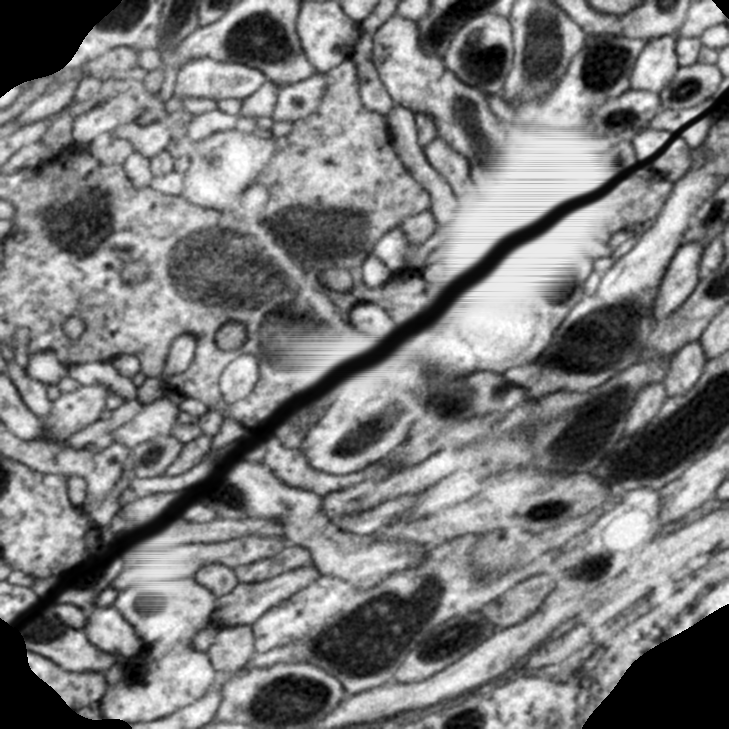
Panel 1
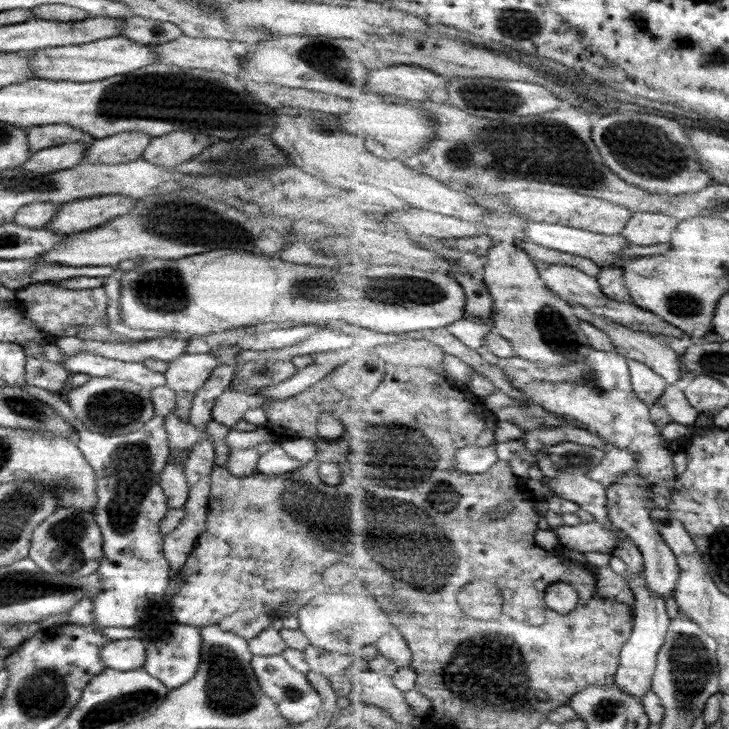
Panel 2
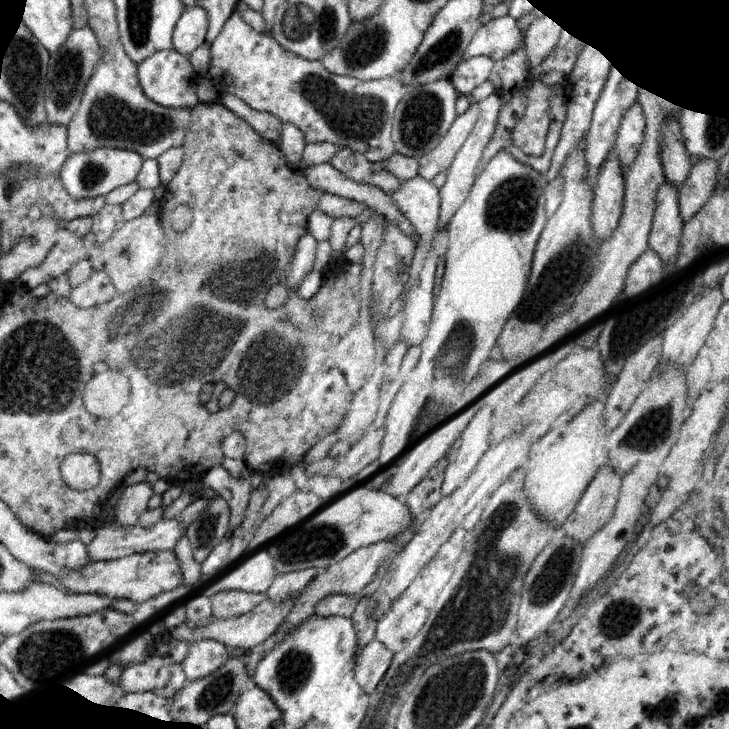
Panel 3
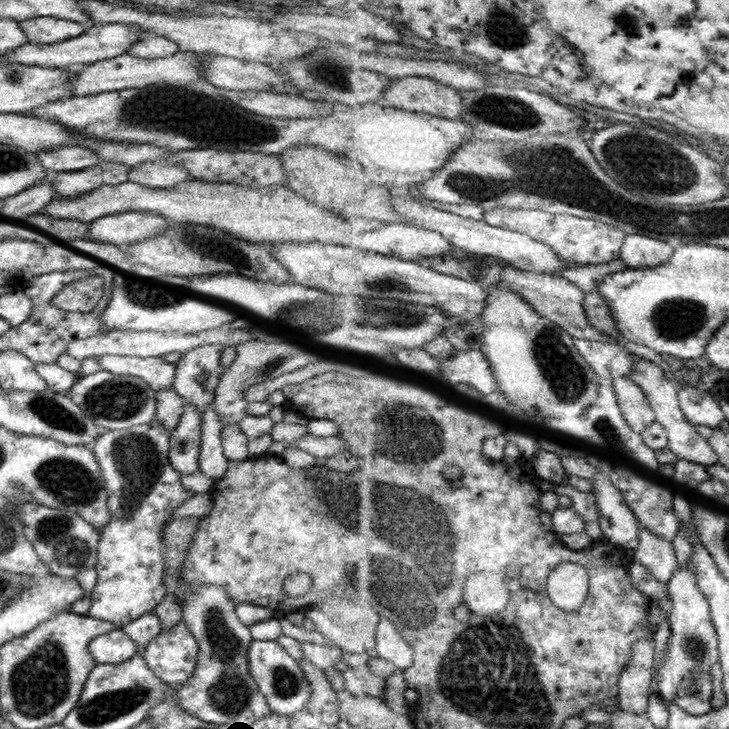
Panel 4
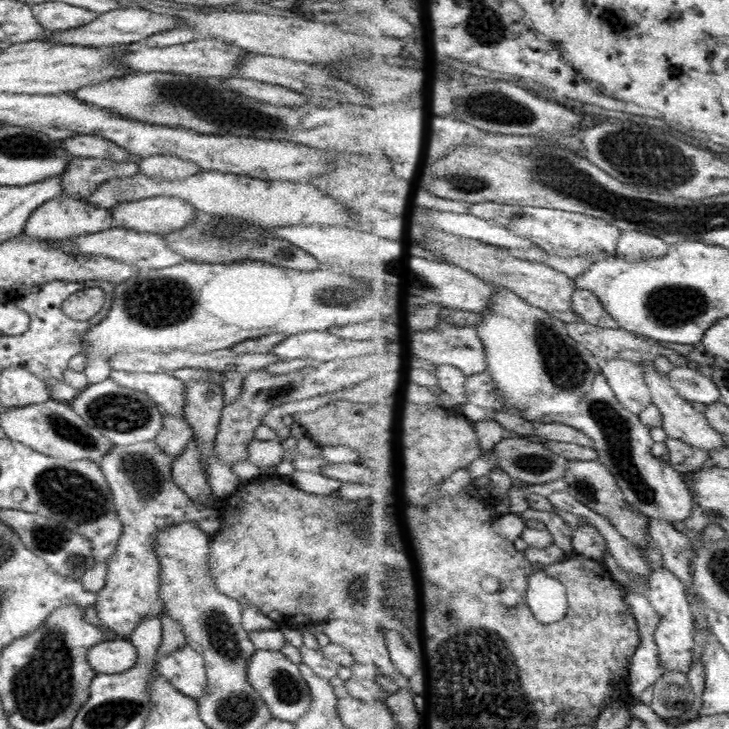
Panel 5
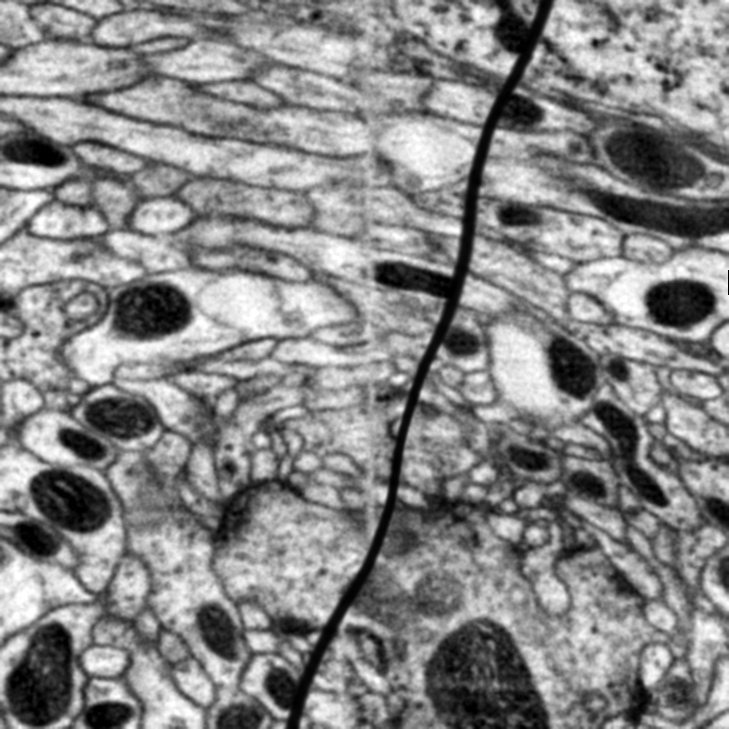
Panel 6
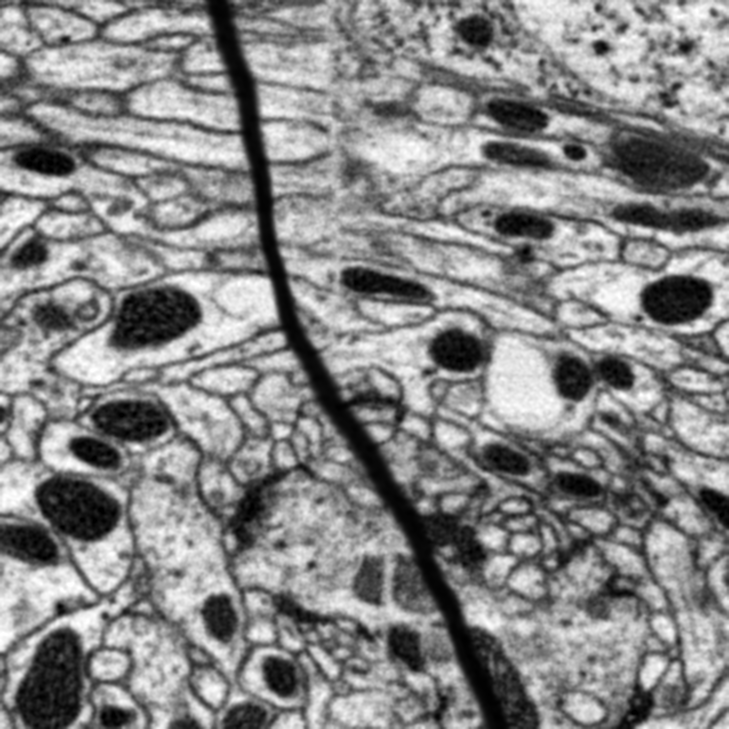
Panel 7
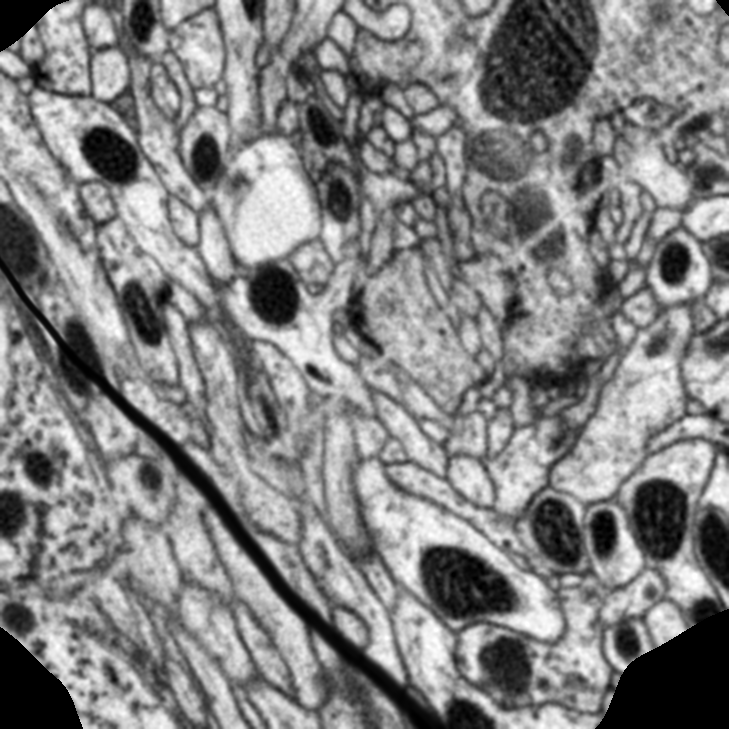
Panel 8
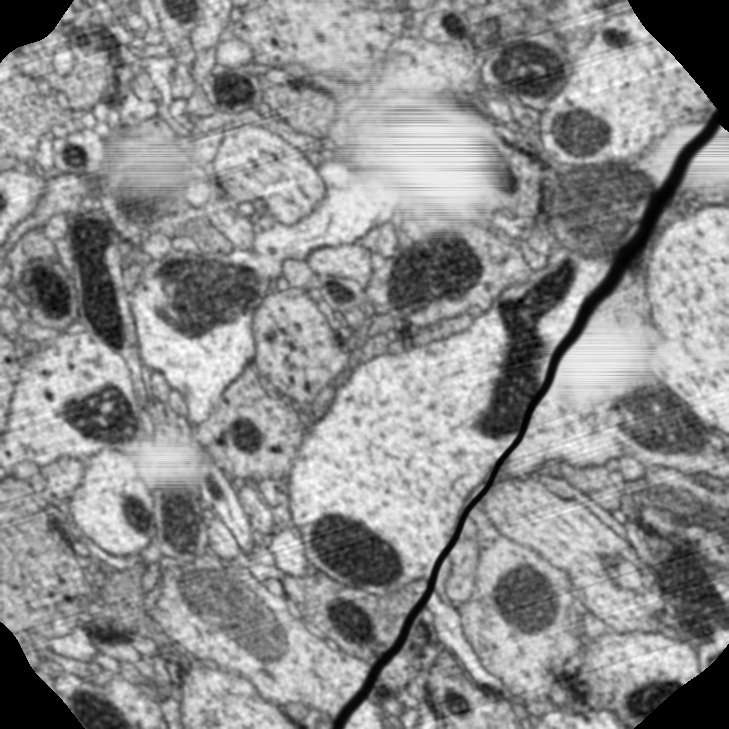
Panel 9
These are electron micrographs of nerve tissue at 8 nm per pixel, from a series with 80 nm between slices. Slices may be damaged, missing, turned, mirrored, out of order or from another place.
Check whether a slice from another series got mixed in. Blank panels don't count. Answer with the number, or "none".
9

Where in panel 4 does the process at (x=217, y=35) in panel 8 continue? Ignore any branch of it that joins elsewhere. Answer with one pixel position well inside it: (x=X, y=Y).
(x=683, y=440)

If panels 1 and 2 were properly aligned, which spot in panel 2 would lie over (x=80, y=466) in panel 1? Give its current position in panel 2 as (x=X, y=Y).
(x=645, y=495)

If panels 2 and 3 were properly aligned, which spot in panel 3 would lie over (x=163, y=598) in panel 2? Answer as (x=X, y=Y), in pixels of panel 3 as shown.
(x=226, y=96)

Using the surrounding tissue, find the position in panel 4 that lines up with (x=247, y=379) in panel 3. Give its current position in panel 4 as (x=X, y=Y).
(x=425, y=453)

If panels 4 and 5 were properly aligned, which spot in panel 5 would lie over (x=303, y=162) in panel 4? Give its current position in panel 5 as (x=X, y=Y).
(x=325, y=152)

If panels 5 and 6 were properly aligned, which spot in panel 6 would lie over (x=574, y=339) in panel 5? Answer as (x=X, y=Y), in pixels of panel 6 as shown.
(x=577, y=335)

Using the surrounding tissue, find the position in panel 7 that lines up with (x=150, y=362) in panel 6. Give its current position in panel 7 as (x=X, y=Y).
(x=159, y=360)

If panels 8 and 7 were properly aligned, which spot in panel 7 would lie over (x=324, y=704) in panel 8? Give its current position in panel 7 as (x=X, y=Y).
(x=133, y=103)

